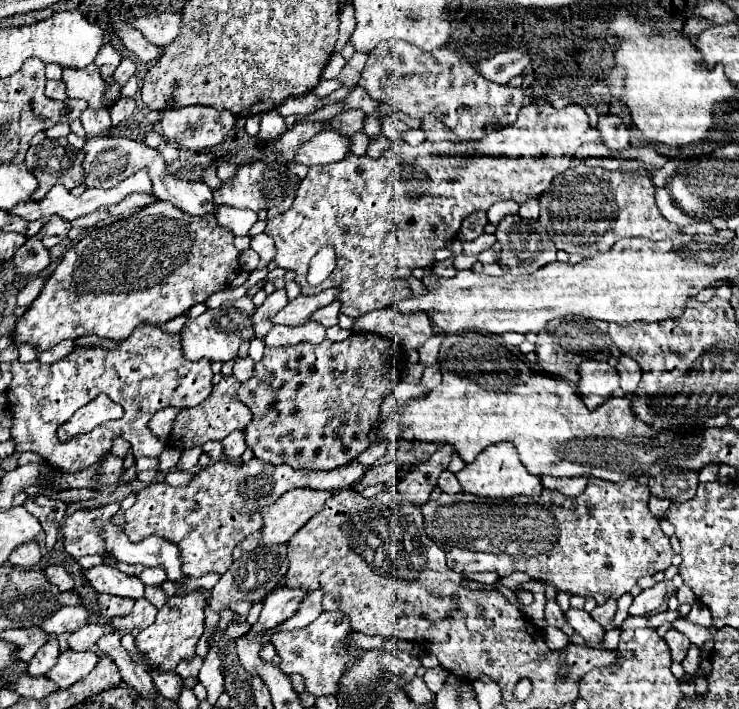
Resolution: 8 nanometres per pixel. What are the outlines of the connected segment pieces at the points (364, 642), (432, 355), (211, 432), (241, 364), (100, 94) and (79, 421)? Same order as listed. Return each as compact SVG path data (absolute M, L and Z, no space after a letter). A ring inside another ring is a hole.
M357 632L351 633L347 638L349 644L366 650L381 648L383 641L384 639L380 636L368 636Z
M432 336L424 342L424 346L418 350L420 352L420 364L422 366L432 366L438 360L438 350L440 350L442 338L440 336Z
M224 376L222 382L212 388L210 396L202 404L198 404L194 408L182 408L174 420L166 446L188 450L194 446L202 446L208 440L224 440L234 430L244 430L248 426L248 422L252 420L252 414L248 412L248 408L244 404L240 404L240 400L236 400L238 386L240 386L240 382L234 376Z
M244 356L244 358L236 358L234 360L234 376L240 380L240 382L246 382L248 376L252 376L254 372L254 360L250 356Z
M88 64L84 68L62 68L62 80L66 84L68 98L82 98L90 104L90 108L104 106L104 80L96 64Z
M100 394L92 402L76 410L74 416L58 428L58 440L68 442L78 434L86 434L94 430L98 424L120 418L120 416L122 416L122 408L116 402L112 402L108 396Z

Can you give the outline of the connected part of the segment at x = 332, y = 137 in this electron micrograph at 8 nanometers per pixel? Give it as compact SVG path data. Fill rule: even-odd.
M334 130L318 132L314 138L304 142L298 152L294 162L304 164L304 166L316 166L316 164L332 164L342 160L350 150L350 140L346 136L340 136Z

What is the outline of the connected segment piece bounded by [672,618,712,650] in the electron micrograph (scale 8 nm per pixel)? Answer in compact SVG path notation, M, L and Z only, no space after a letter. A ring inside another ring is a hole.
M684 618L674 620L674 622L672 622L672 628L678 630L678 632L682 632L682 634L684 634L694 646L698 646L700 650L702 650L702 646L712 638L706 628L698 626L698 624L692 624L690 620L684 620Z

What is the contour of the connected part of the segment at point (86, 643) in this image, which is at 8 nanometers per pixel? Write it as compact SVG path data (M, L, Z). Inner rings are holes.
M86 624L84 628L78 628L76 632L72 632L72 636L68 638L68 648L74 650L74 652L92 650L96 646L96 640L104 634L108 634L108 626Z

